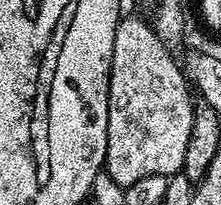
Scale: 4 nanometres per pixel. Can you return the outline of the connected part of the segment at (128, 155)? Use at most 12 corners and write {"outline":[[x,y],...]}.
{"outline":[[121,18],[103,170],[179,175],[194,95],[151,22]]}

